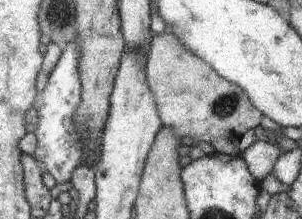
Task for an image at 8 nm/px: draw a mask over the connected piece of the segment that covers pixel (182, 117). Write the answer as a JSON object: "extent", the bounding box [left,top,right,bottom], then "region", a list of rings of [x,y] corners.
{"extent":[149,28,262,143],"region":[[[168,28],[155,33],[149,44],[149,87],[157,101],[164,127],[171,128],[179,137],[190,136],[210,143],[216,138],[239,139],[244,132],[262,122],[262,114],[250,102],[246,91],[226,80],[209,63],[188,50]]]}

